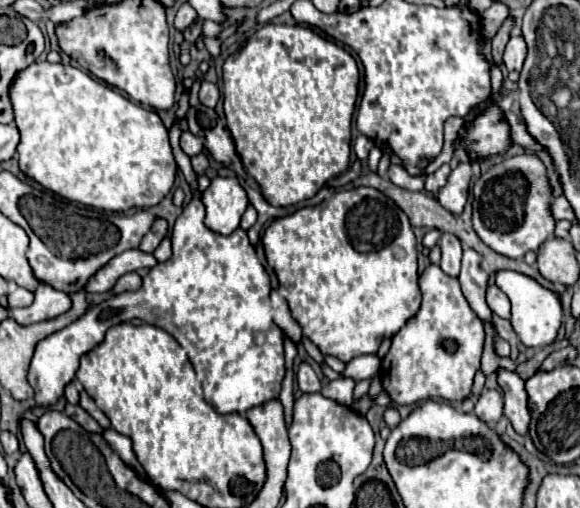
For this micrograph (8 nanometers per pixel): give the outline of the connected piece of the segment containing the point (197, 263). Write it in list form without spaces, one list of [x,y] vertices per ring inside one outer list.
[[[191,200],[173,226],[173,256],[163,264],[153,266],[149,274],[143,278],[139,290],[123,292],[103,300],[99,306],[91,308],[87,314],[83,314],[63,330],[47,336],[37,344],[35,356],[29,367],[28,381],[35,390],[35,402],[39,406],[49,406],[57,402],[57,398],[63,394],[63,388],[73,380],[79,368],[79,358],[91,352],[95,346],[99,346],[105,340],[105,332],[111,326],[131,320],[143,320],[145,324],[163,328],[181,344],[193,366],[197,366],[197,376],[201,380],[205,400],[219,414],[245,414],[253,406],[263,406],[265,402],[279,398],[281,384],[285,378],[285,358],[283,334],[281,328],[273,322],[269,302],[269,276],[265,274],[265,268],[259,262],[257,252],[251,246],[247,232],[243,228],[237,228],[231,236],[221,236],[209,230],[203,220],[203,202]]]

